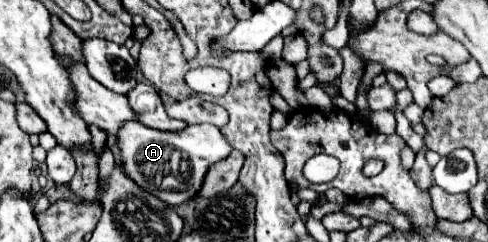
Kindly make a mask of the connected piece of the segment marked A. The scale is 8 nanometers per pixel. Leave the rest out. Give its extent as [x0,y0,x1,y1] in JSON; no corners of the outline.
[118,122,232,206]

